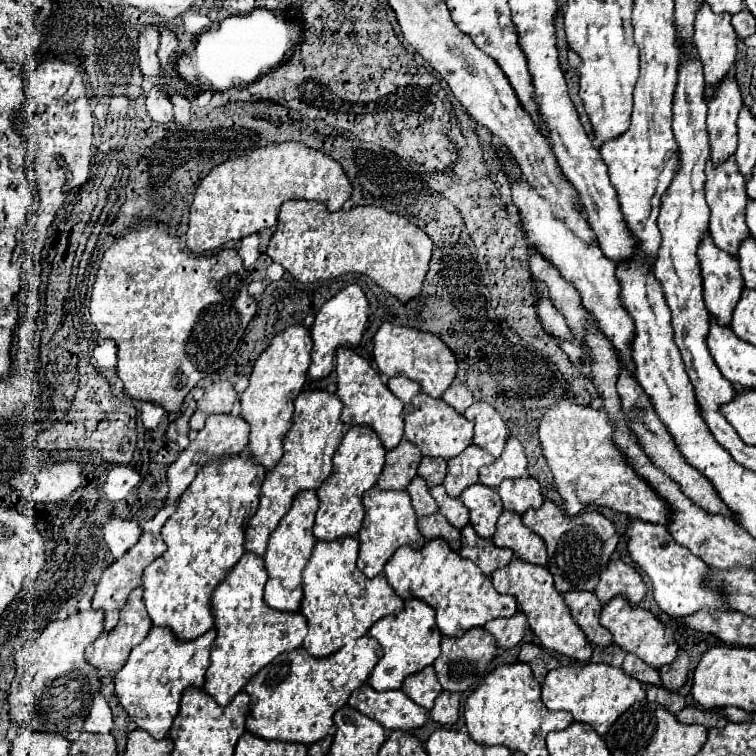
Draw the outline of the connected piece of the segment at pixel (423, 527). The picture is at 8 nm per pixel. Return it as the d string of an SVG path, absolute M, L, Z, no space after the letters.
M440 512L418 518L418 528L424 538L428 538L428 540L444 538L444 540L448 540L452 550L460 550L460 530L454 528L452 524L448 524L448 520Z

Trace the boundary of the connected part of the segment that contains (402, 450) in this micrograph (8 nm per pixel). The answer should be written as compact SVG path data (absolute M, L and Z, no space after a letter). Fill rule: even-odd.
M402 440L396 448L386 452L386 466L378 480L382 490L406 490L408 482L418 474L422 454L412 446L412 442Z

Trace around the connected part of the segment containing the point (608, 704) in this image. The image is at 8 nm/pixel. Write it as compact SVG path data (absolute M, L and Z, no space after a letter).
M570 664L570 666L562 666L556 670L550 670L544 678L544 706L548 710L568 710L572 712L576 722L586 722L590 724L600 736L604 736L608 732L608 728L614 724L614 720L628 710L628 706L632 706L634 702L642 700L644 694L644 686L624 674L622 668L614 668L610 664Z

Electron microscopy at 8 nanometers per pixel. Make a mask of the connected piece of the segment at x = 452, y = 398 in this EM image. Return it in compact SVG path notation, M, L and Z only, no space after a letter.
M452 384L452 386L444 392L442 400L444 400L446 404L450 404L456 412L462 414L462 412L474 402L474 396L472 396L472 392L470 392L464 384Z

